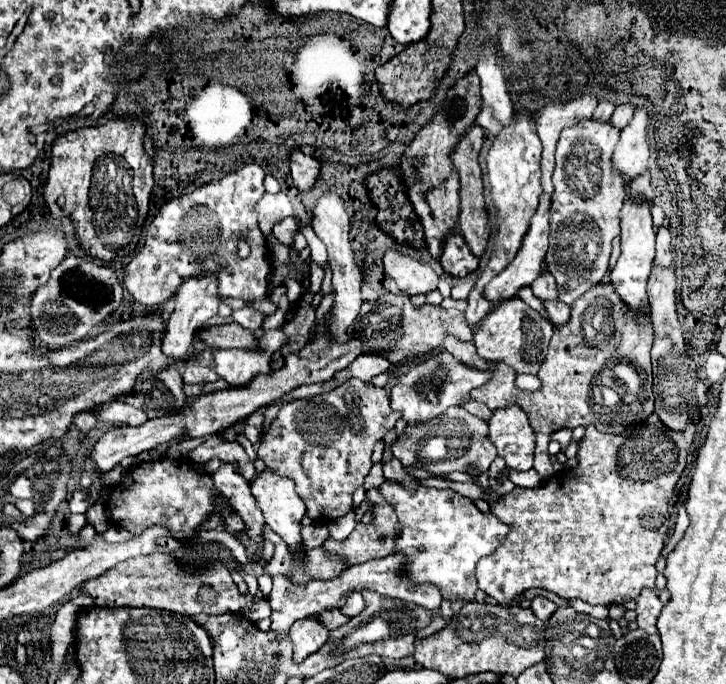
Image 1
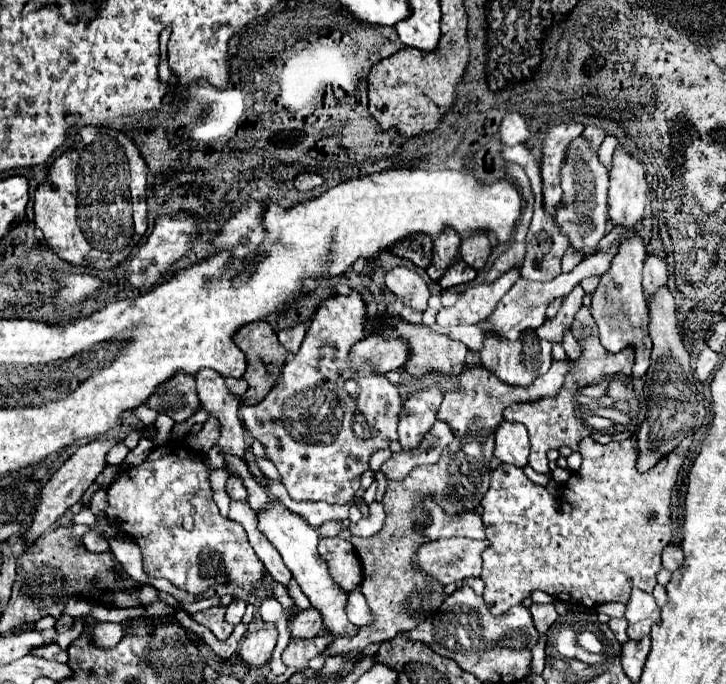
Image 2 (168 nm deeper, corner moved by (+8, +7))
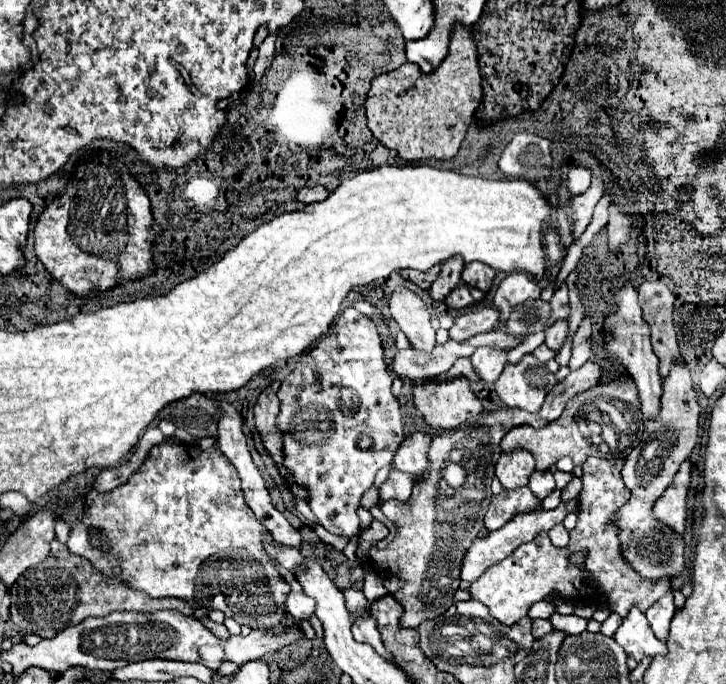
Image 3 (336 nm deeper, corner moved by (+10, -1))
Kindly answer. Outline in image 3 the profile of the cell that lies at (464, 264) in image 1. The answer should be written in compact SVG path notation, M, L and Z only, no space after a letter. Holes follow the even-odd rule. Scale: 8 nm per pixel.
M461 283L457 289L453 289L447 299L445 299L445 305L453 307L453 309L465 309L465 307L471 307L471 305L477 305L485 299L485 293L483 291L477 291L475 287L469 287L465 283Z

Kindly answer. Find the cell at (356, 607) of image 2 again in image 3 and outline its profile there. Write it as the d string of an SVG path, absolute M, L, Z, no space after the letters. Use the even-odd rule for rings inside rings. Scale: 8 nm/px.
M365 617L365 619L357 619L353 623L353 637L355 641L359 643L367 643L371 645L383 659L387 659L389 663L393 663L393 655L389 655L381 643L381 633L377 631L377 623L371 619L371 617Z

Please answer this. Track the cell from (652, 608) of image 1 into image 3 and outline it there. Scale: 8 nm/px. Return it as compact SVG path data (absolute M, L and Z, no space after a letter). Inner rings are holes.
M639 609L629 611L629 615L623 619L623 625L617 629L613 639L637 663L643 657L657 657L657 655L665 655L667 653L667 645L661 643L653 635L651 625L649 625L645 613L639 611Z

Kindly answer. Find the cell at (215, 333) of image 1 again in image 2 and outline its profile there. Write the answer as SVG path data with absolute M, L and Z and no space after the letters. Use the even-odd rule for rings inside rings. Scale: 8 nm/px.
M253 321L253 323L247 323L243 325L235 335L233 335L237 347L247 355L247 371L243 375L243 379L249 383L249 389L247 393L243 395L243 403L245 405L255 405L255 403L261 403L263 397L273 389L279 373L281 373L281 367L283 367L283 361L287 357L287 349L279 343L277 339L277 333L271 329L271 325L267 321Z

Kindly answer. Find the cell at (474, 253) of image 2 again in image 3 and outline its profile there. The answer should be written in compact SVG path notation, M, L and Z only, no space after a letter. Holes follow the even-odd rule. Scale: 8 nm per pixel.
M467 263L465 271L463 271L463 283L481 289L481 291L489 291L495 279L495 271L485 265L485 263Z

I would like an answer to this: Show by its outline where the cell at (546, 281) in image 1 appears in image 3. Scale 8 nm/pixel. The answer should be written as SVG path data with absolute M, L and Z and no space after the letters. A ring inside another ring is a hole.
M557 321L555 325L551 325L547 331L545 331L545 345L551 347L553 351L561 351L565 339L567 339L567 333L569 333L569 325L567 321Z

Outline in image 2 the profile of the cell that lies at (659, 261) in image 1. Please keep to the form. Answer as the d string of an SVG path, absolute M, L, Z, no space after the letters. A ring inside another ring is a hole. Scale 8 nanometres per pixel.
M647 255L643 267L643 289L647 295L667 283L667 263L659 255Z

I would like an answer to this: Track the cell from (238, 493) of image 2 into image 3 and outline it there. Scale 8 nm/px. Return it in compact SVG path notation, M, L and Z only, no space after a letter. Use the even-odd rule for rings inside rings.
M167 437L155 445L137 475L125 485L107 493L91 489L85 501L85 517L81 525L73 527L67 547L75 555L89 559L105 577L121 579L151 597L177 597L189 601L195 609L219 609L225 617L251 629L273 631L281 627L281 619L287 613L285 599L291 587L263 547L267 531L255 519L253 511L249 511L235 467L217 445L203 451L195 445L183 449L177 443L177 437ZM89 527L101 533L105 541L91 537ZM103 543L111 547L109 553L101 551Z

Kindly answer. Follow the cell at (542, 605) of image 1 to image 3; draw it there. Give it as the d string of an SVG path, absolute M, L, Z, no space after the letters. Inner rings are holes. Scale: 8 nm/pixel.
M533 619L533 637L535 637L535 639L547 635L549 631L553 631L551 621L547 621L547 619Z

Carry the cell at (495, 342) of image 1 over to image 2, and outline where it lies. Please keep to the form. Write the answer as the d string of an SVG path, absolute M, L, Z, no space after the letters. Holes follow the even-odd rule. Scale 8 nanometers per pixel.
M527 331L527 337L519 337L515 341L503 339L497 333L489 335L485 333L485 341L483 341L483 349L479 351L481 361L485 367L493 369L495 375L499 379L503 379L509 385L529 385L535 377L543 375L549 367L551 367L551 343L547 339L539 339L535 331Z

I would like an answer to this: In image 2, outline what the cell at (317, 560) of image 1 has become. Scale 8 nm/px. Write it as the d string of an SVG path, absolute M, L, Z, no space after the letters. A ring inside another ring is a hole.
M337 537L321 539L319 553L329 567L329 575L333 577L333 581L341 585L345 591L351 591L363 581L361 563L355 555L355 549L345 539L337 539Z

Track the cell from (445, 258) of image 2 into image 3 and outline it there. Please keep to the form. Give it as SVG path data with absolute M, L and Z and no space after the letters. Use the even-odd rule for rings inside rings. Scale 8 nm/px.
M453 257L453 259L447 259L443 265L441 265L441 273L437 277L437 281L433 283L433 287L429 289L429 295L435 299L435 301L443 301L451 291L453 287L457 287L457 283L461 283L461 273L463 273L463 267L465 267L465 261L461 257Z

